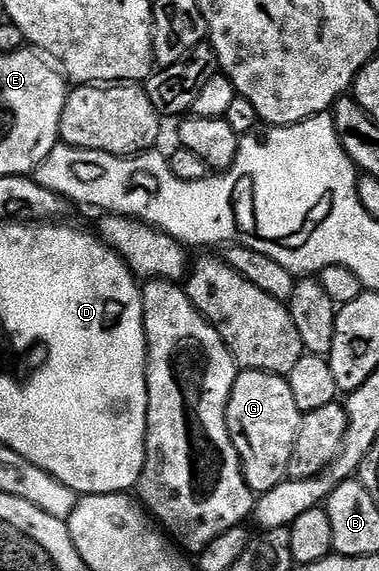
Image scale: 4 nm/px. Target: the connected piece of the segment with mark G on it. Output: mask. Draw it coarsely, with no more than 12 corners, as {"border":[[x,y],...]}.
{"border":[[242,370],[225,413],[251,491],[288,478],[303,416],[288,380]]}

